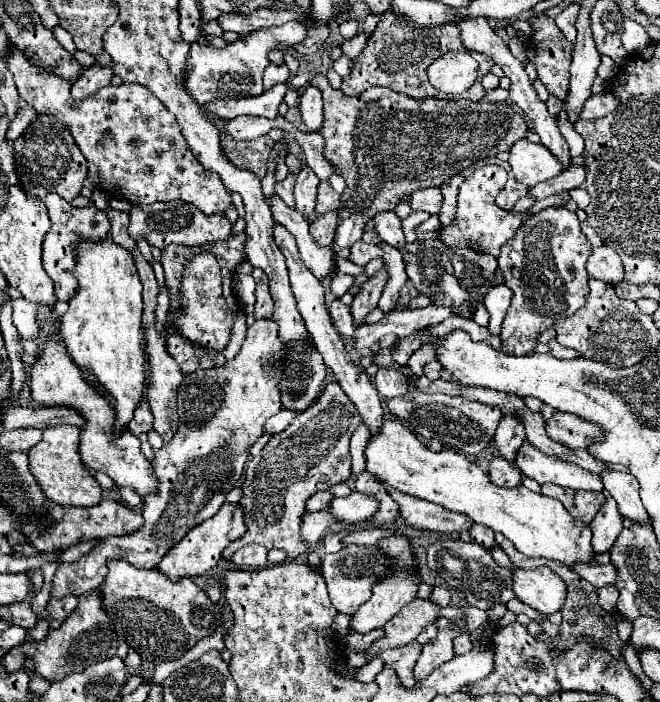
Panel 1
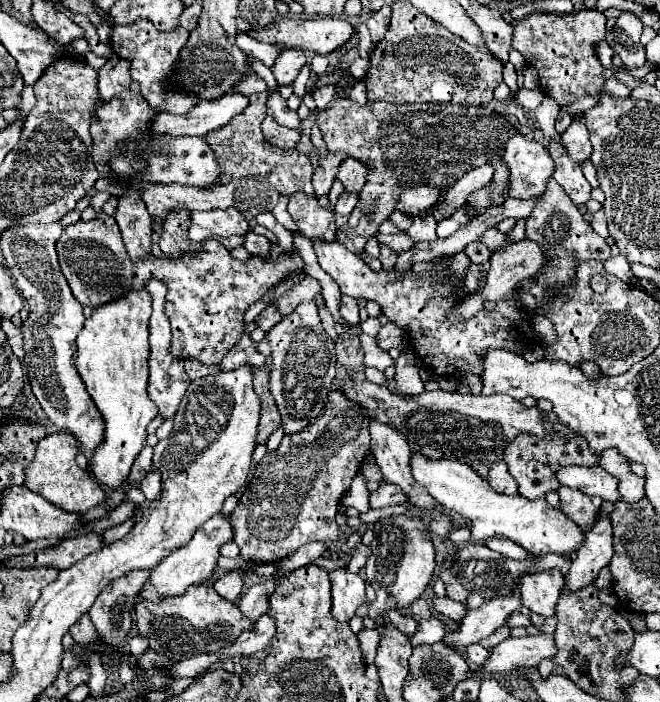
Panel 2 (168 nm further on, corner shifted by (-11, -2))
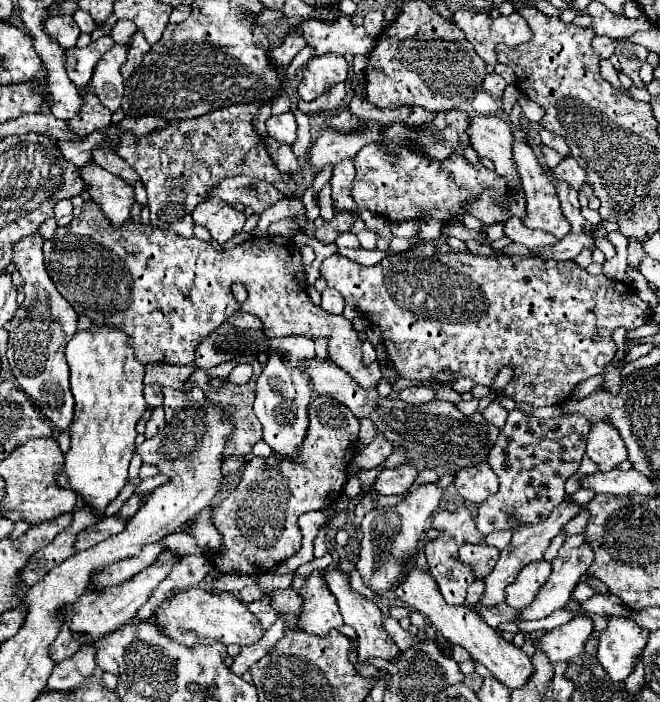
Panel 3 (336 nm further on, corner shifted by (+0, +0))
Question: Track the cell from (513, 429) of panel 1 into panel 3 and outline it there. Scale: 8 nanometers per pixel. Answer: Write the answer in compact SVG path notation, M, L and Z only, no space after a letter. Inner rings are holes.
M518 408L512 410L488 454L488 464L500 478L500 490L478 506L478 530L482 534L490 534L544 520L544 516L548 516L548 512L552 512L552 508L566 498L564 482L580 466L588 432L590 422L582 414L564 414L540 420Z

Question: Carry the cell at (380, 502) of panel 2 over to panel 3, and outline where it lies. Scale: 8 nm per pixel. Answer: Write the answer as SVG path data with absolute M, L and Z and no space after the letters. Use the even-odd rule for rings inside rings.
M406 462L402 466L398 466L398 468L384 468L378 474L374 486L384 496L392 496L392 494L402 496L402 494L408 492L408 488L416 480L416 476L418 476L416 466L412 462Z

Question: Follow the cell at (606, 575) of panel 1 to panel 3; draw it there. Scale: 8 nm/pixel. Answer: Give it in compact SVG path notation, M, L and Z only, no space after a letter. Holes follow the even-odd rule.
M464 546L464 562L476 568L476 578L486 578L498 557L499 551L492 546Z

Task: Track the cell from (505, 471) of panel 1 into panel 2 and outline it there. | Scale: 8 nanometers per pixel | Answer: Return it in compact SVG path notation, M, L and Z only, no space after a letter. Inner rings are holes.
M497 462L491 466L489 476L487 476L489 484L493 490L501 492L501 494L517 494L517 482L513 480L513 476L507 470L505 462Z

